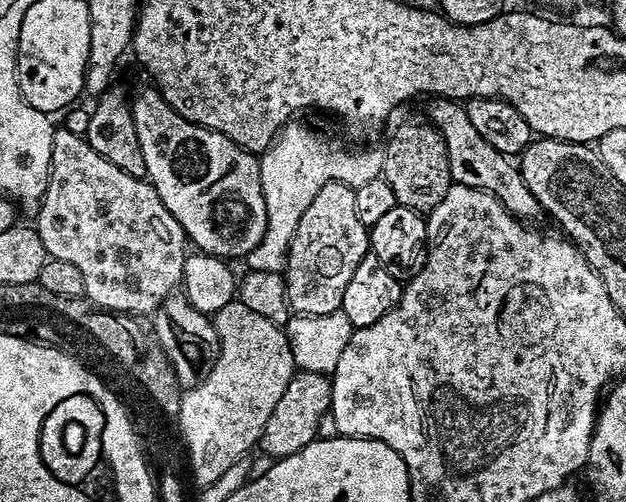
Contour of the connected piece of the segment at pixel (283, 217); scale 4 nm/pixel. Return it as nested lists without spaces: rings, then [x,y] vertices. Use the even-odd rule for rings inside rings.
[[[290,122],[277,133],[272,144],[260,153],[261,185],[263,198],[267,202],[267,230],[247,257],[252,270],[281,272],[285,267],[285,256],[289,253],[291,238],[303,218],[303,210],[315,202],[315,194],[327,186],[327,182],[343,182],[352,188],[371,182],[381,175],[382,153],[373,148],[366,152],[352,152],[349,148],[332,148],[317,132],[305,124]]]

